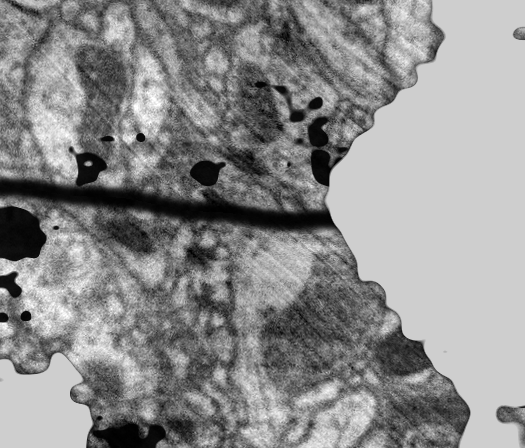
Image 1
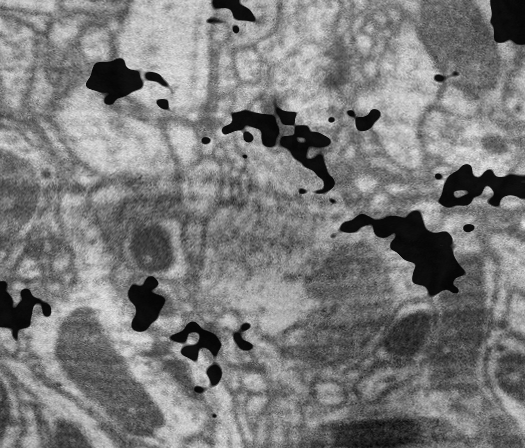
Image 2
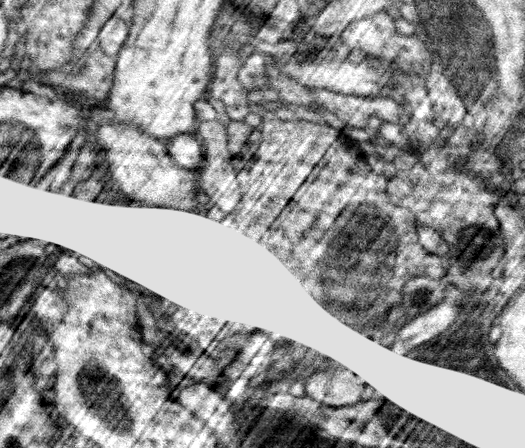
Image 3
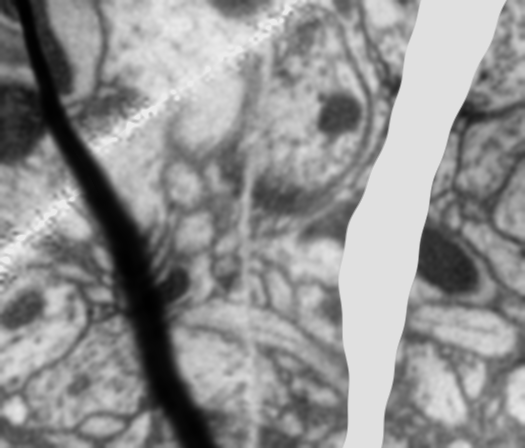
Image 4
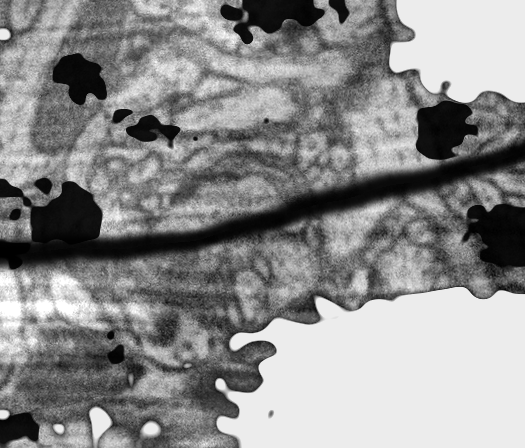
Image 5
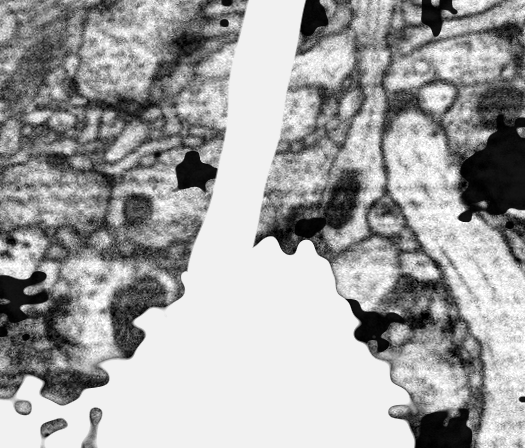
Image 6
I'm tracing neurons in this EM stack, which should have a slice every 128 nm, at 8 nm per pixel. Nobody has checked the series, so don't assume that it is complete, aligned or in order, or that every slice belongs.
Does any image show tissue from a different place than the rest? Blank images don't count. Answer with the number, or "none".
4

